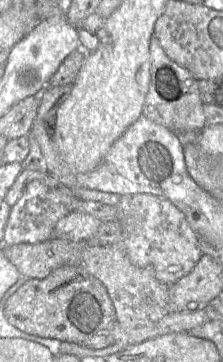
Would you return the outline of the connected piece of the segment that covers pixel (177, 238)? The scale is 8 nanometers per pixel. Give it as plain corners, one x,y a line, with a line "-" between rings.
144,193
122,195
117,219
123,227
123,246
129,260
138,267
152,269
156,278
167,285
190,273
203,255
187,218
165,198

